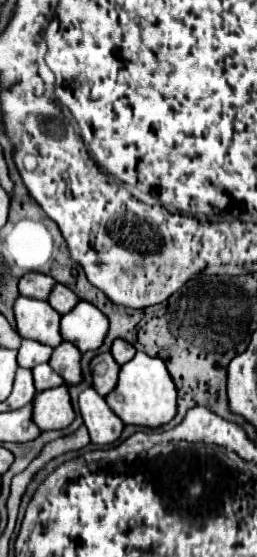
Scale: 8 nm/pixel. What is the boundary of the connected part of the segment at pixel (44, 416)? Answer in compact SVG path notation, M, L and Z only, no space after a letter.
M62 384L58 388L48 388L38 392L32 402L32 420L44 430L62 430L72 424L74 410L70 404L68 388Z

